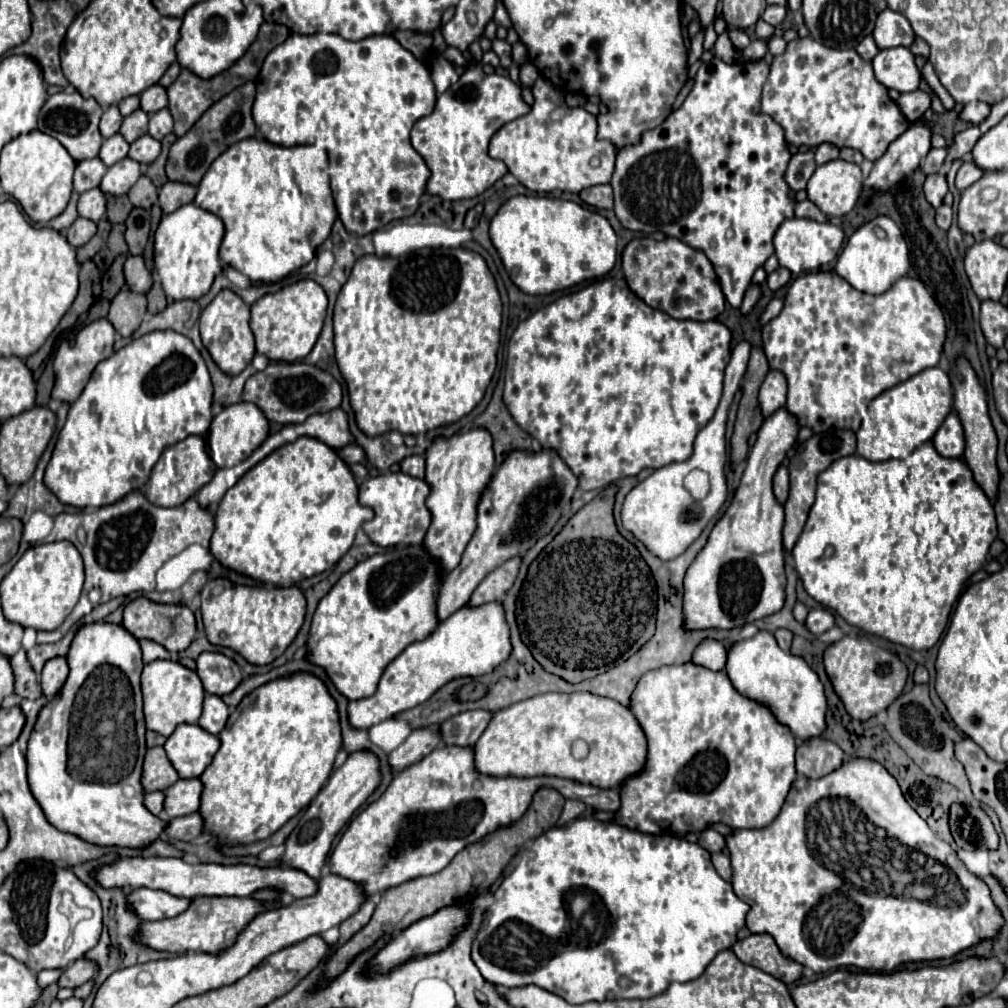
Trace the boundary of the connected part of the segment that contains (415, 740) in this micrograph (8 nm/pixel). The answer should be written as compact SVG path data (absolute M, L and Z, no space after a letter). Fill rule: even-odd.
M428 727L428 729L416 729L408 735L408 739L394 749L388 755L388 765L392 773L398 773L414 763L418 763L422 757L426 757L430 751L440 747L440 731L438 727Z

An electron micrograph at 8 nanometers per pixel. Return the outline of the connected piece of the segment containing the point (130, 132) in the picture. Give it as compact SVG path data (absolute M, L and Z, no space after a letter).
M136 109L132 115L128 115L124 121L122 121L122 127L120 127L120 135L132 143L136 141L138 137L146 135L148 131L148 115L142 111L142 109Z

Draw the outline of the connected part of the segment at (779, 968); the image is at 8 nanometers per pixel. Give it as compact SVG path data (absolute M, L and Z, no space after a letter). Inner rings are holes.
M756 933L742 941L738 941L734 947L736 957L752 967L762 969L764 973L788 983L794 983L802 975L802 965L784 957L774 943L772 935L768 933Z

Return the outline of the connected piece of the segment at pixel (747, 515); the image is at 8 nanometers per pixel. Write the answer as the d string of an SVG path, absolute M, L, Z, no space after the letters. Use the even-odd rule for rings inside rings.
M784 407L766 417L758 429L758 439L748 455L734 499L686 571L682 601L684 629L734 629L774 615L784 607L784 507L774 497L772 477L786 457L786 451L794 445L798 431L798 419Z

